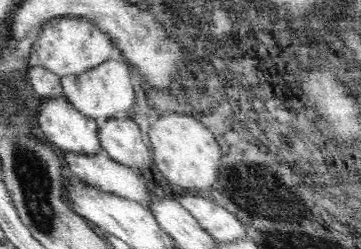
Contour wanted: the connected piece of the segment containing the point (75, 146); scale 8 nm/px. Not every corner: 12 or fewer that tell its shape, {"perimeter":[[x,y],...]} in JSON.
{"perimeter":[[67,99],[38,107],[38,122],[66,154],[104,153],[100,124]]}

